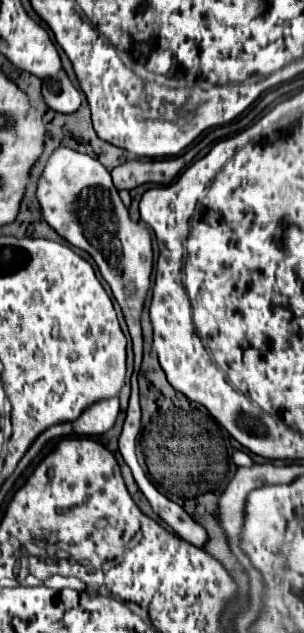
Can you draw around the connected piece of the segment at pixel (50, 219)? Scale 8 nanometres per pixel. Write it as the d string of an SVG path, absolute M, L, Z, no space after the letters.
M56 147L48 159L48 163L42 169L42 175L38 179L38 187L36 187L36 197L44 215L44 221L54 227L54 231L64 237L70 245L84 249L92 255L92 259L96 261L102 277L106 279L106 283L110 285L118 305L122 307L122 315L126 319L130 337L132 337L132 347L134 347L134 373L138 373L140 369L140 361L142 361L142 329L140 329L140 313L144 307L144 299L150 287L150 273L152 273L152 241L150 241L150 233L134 223L128 215L128 209L122 205L120 197L118 197L118 189L112 183L112 177L108 173L108 169L92 159L90 155L82 155L74 149L68 147Z

